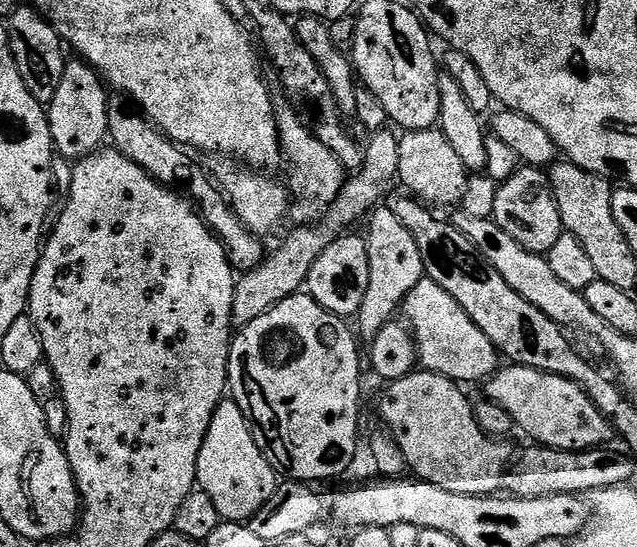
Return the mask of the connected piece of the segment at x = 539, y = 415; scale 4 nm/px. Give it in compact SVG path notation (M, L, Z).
M504 365L483 384L483 394L510 413L513 424L532 438L533 444L559 451L591 451L614 439L612 422L574 381L538 369Z

